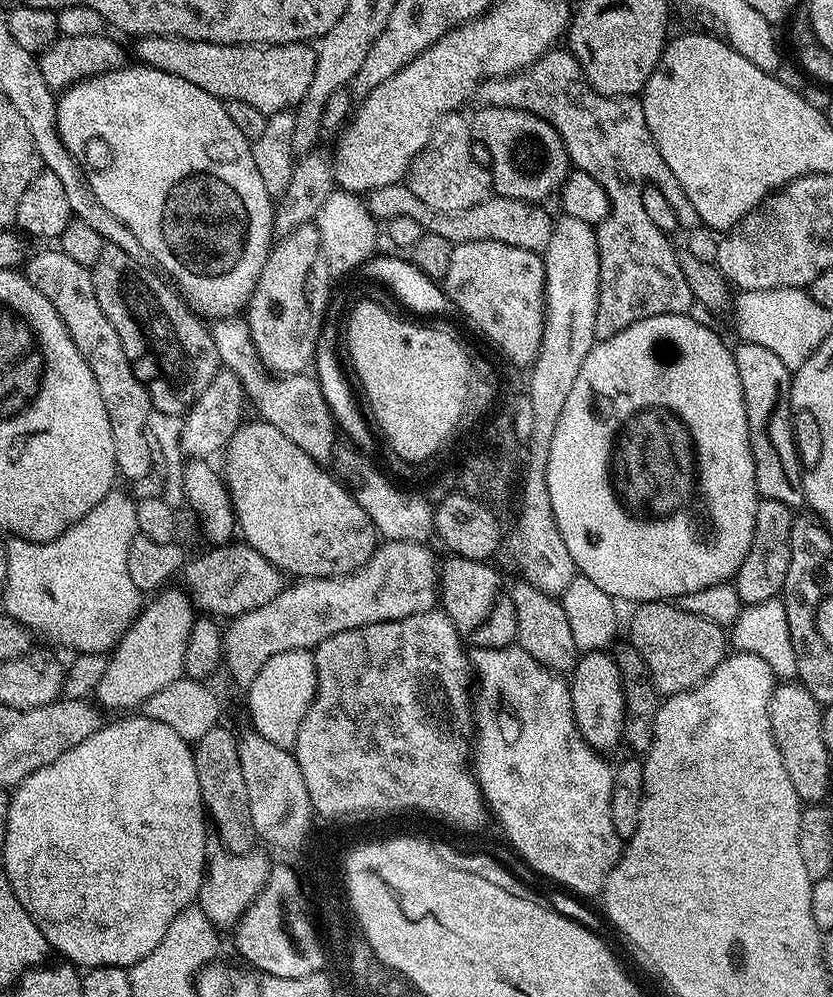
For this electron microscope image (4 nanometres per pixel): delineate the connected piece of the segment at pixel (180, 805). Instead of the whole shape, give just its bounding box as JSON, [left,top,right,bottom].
[2,714,210,970]

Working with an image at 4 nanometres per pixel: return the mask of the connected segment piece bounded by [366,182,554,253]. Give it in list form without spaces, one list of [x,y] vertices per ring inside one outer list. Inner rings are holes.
[[[404,182],[375,188],[373,192],[367,193],[366,203],[377,221],[414,218],[423,226],[425,232],[442,234],[442,238],[449,240],[453,246],[479,240],[493,240],[506,242],[508,246],[518,246],[522,250],[543,253],[550,242],[554,223],[554,216],[551,216],[539,203],[495,194],[489,196],[487,200],[478,202],[478,206],[470,206],[470,210],[439,212],[426,206],[426,202],[422,202],[422,198],[418,198],[418,194],[414,194],[414,190],[410,190]]]

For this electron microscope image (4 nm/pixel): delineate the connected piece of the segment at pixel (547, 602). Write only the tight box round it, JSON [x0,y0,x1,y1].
[511,578,578,673]

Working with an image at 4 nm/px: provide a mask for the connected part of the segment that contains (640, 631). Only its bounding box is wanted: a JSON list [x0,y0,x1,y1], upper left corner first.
[627,600,726,698]

